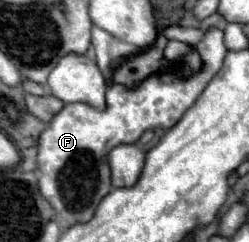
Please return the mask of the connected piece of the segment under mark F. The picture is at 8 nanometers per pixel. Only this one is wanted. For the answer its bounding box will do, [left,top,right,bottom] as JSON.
[38,28,226,226]

